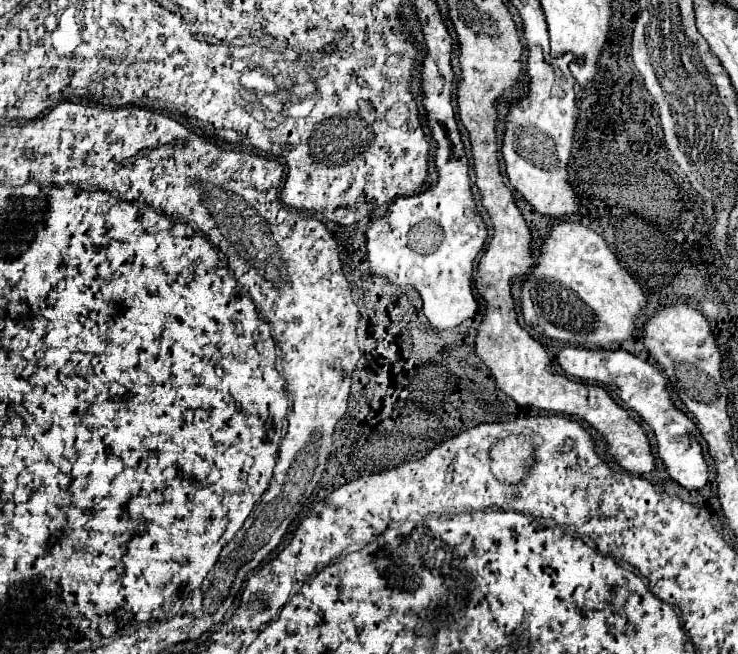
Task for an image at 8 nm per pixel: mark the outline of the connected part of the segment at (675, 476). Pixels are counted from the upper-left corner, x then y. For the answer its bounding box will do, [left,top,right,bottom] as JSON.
[557,346,707,490]

